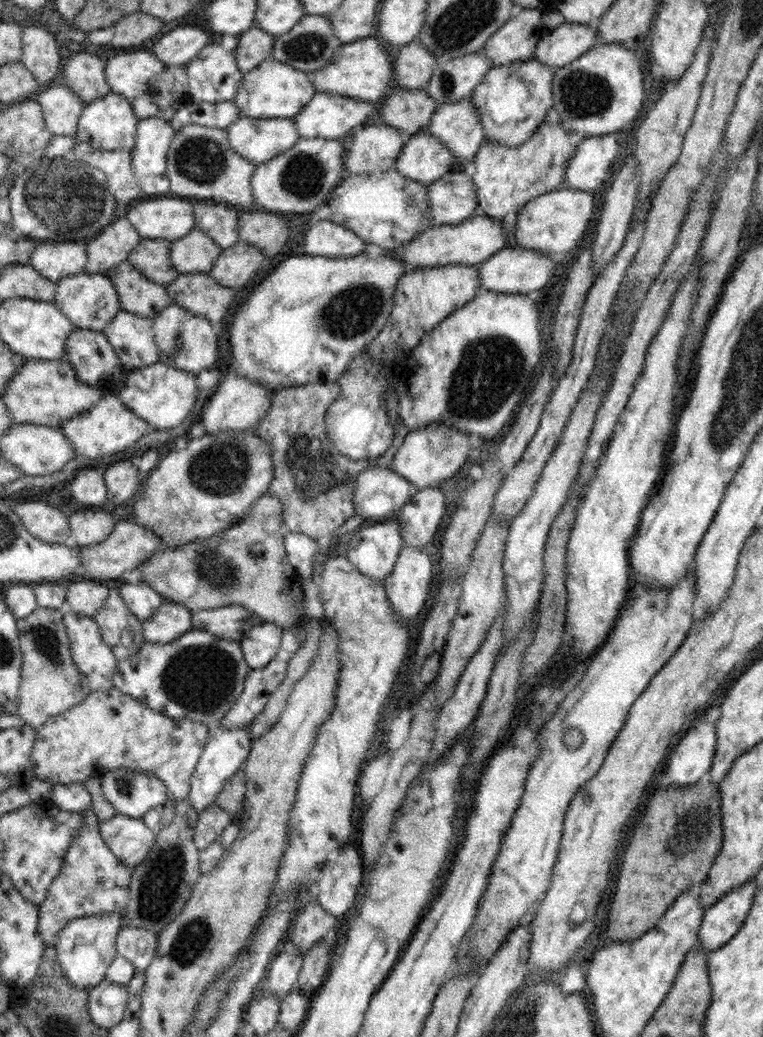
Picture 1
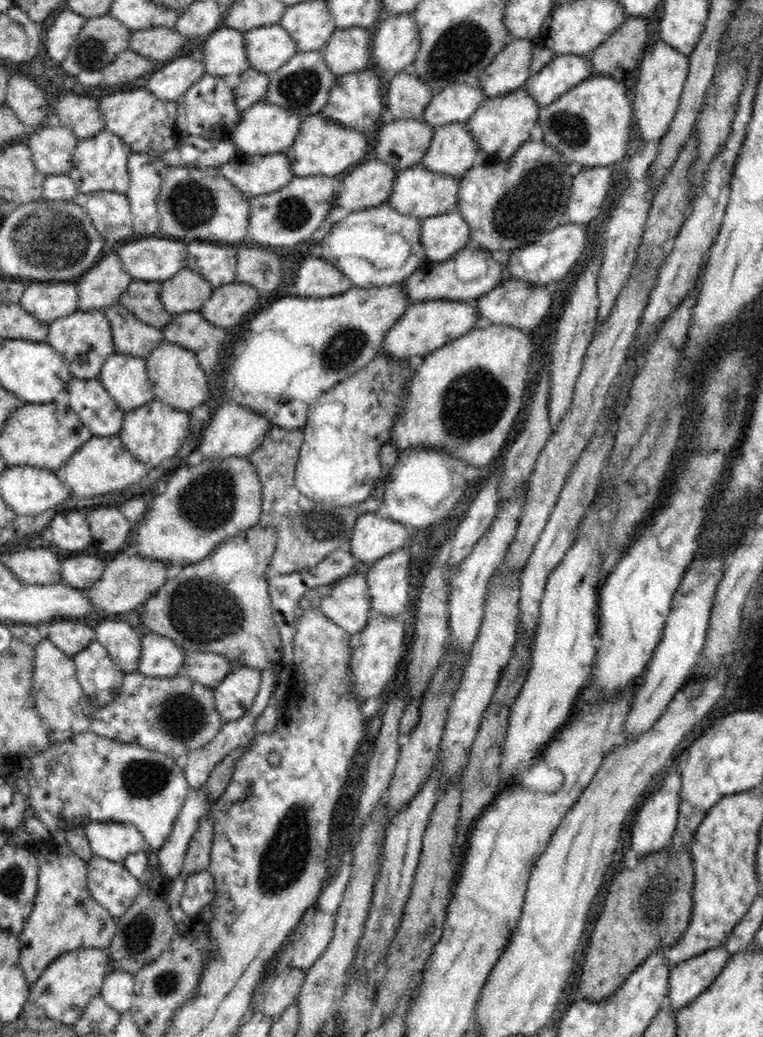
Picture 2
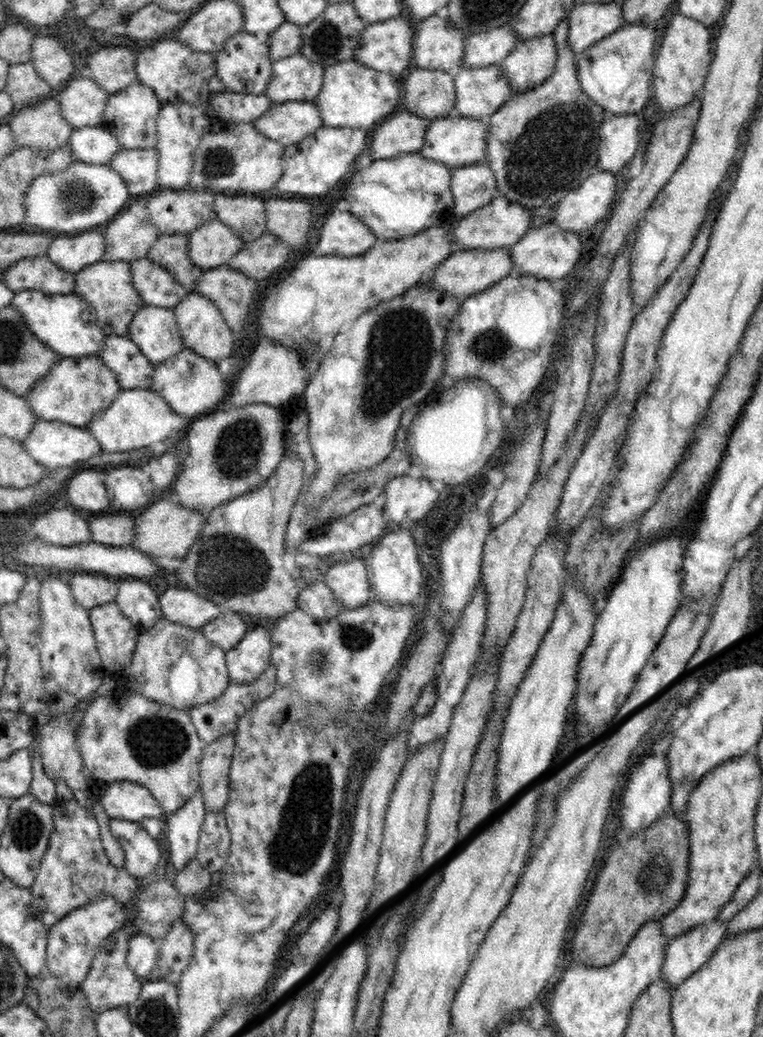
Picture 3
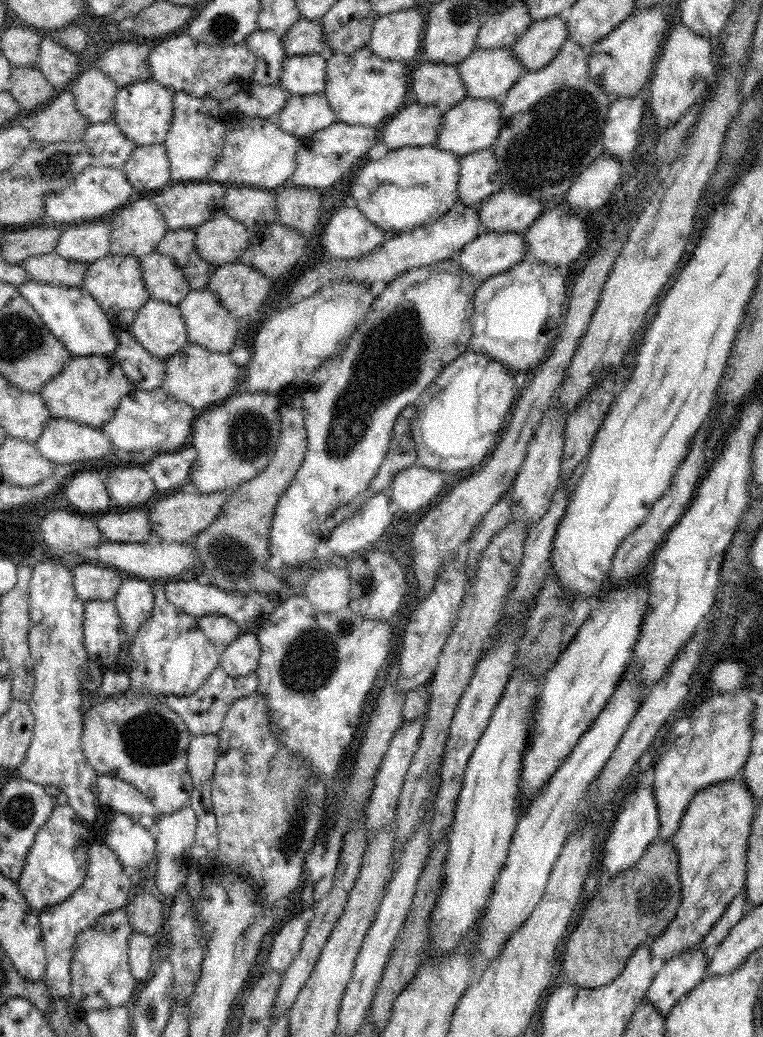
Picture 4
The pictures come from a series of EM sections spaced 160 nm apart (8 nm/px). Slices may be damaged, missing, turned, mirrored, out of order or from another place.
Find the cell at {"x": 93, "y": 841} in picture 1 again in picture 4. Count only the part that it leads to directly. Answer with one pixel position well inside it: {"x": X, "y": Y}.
{"x": 54, "y": 870}

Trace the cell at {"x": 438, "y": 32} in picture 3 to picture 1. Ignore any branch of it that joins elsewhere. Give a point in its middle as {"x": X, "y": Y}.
{"x": 415, "y": 64}

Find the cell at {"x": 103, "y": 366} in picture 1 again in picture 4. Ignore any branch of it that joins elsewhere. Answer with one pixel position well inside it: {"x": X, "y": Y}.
{"x": 147, "y": 372}

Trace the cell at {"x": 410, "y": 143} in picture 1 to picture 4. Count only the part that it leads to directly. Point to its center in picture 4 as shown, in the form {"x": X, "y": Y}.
{"x": 474, "y": 125}

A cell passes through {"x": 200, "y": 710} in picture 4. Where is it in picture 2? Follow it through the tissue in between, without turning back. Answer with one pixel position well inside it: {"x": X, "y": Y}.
{"x": 198, "y": 765}

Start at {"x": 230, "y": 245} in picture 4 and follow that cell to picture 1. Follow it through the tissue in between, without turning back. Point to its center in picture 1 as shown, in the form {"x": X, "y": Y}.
{"x": 194, "y": 254}

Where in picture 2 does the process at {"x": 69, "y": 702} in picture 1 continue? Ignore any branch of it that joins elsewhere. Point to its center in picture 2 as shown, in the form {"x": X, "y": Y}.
{"x": 19, "y": 732}

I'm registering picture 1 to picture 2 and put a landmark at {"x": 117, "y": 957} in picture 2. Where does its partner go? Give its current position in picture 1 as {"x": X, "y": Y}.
{"x": 133, "y": 913}

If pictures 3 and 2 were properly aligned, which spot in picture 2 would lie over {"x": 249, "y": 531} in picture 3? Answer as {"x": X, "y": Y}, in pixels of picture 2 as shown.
{"x": 230, "y": 572}

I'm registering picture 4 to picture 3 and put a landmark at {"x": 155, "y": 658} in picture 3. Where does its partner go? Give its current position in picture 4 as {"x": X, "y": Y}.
{"x": 152, "y": 654}

